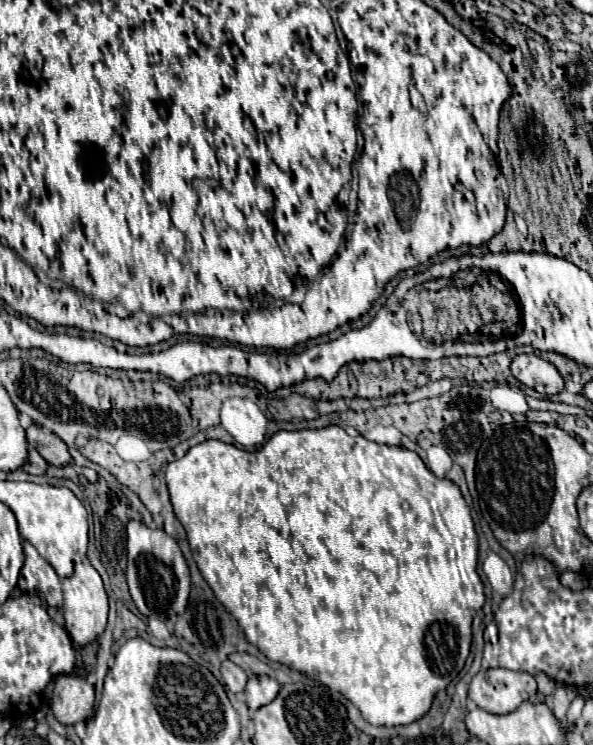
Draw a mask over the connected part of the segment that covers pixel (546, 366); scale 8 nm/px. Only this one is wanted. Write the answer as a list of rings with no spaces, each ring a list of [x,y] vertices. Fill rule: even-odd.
[[[518,354],[510,366],[516,380],[534,388],[540,394],[552,396],[564,390],[562,374],[552,366],[548,360],[540,358],[538,354]]]

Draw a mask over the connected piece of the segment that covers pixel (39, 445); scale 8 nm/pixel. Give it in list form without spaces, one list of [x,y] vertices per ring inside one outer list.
[[[30,426],[26,428],[26,440],[32,448],[38,450],[38,454],[54,464],[54,466],[66,466],[70,464],[70,454],[68,454],[68,448],[66,444],[56,436],[56,434],[46,434],[42,432],[38,426]]]

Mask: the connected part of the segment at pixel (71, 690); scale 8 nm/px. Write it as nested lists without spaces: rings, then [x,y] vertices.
[[[60,674],[54,680],[52,710],[58,722],[70,726],[94,712],[94,686],[82,676]]]

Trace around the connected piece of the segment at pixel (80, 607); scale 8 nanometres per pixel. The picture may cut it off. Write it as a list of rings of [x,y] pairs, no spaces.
[[[76,564],[74,576],[62,582],[62,592],[64,592],[64,606],[62,606],[64,628],[68,630],[70,638],[80,646],[96,640],[106,628],[109,611],[108,595],[100,574],[90,564]]]

